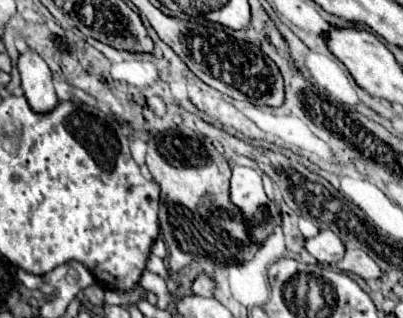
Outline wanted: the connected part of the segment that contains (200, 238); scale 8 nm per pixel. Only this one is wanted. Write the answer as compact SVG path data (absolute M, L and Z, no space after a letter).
M166 132L162 138L148 140L146 166L160 184L160 236L168 246L168 266L176 274L192 260L212 260L216 266L228 266L250 260L260 244L248 236L244 216L230 200L230 166L208 138L198 134Z

